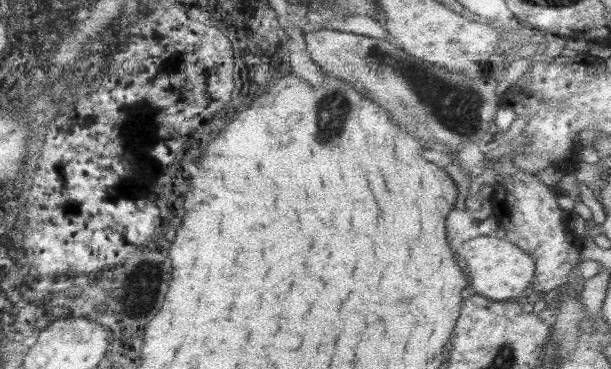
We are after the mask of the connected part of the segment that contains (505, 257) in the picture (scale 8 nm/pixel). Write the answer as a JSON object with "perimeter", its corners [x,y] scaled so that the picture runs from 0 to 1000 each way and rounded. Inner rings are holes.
{"perimeter":[[[779,640],[756,656],[746,696],[759,726],[768,791],[818,818],[849,805],[874,748],[874,707],[851,669],[809,640]]]}

